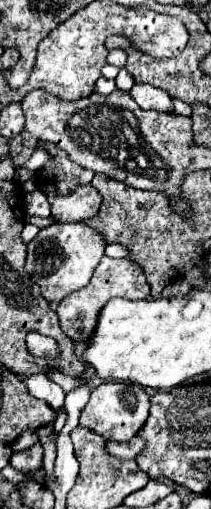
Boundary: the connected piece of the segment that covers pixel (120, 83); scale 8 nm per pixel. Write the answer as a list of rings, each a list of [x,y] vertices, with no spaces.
[[[121,68],[119,70],[119,74],[117,74],[117,78],[115,78],[115,84],[117,84],[117,88],[119,90],[125,90],[125,92],[129,92],[131,88],[133,88],[133,78],[131,78],[131,74],[125,70],[125,68]]]

